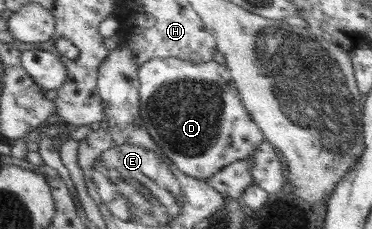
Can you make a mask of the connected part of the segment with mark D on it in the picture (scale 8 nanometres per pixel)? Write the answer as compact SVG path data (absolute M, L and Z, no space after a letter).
M152 59L139 67L139 79L146 128L162 153L186 175L208 181L224 167L254 155L267 140L246 110L226 63Z

